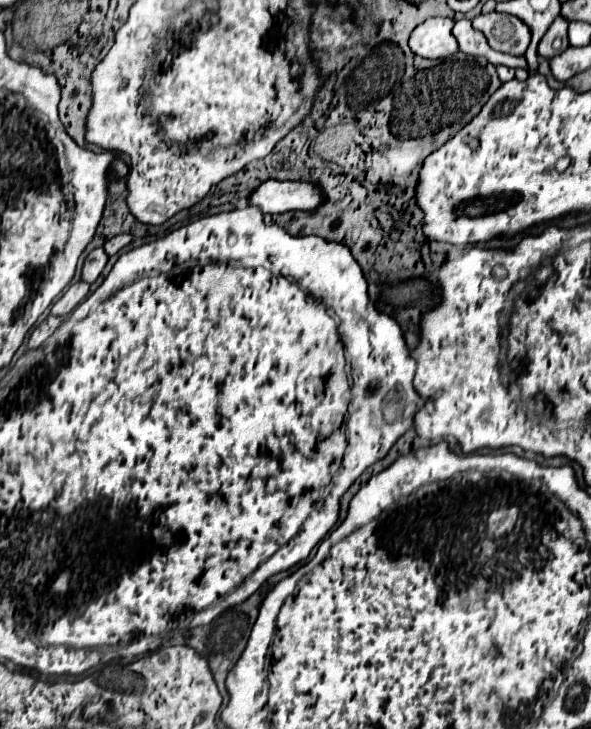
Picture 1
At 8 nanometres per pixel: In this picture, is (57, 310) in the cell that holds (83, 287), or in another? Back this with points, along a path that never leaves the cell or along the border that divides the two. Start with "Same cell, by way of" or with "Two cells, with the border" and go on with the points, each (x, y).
Same cell, by way of (71, 299)

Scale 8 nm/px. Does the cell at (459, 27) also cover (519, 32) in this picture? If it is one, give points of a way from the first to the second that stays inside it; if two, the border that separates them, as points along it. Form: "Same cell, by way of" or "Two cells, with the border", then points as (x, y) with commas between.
Two cells, with the border (473, 20), (473, 27), (476, 30), (480, 30), (480, 32), (484, 34), (486, 40), (488, 41), (488, 44), (494, 50), (509, 55), (525, 55)

